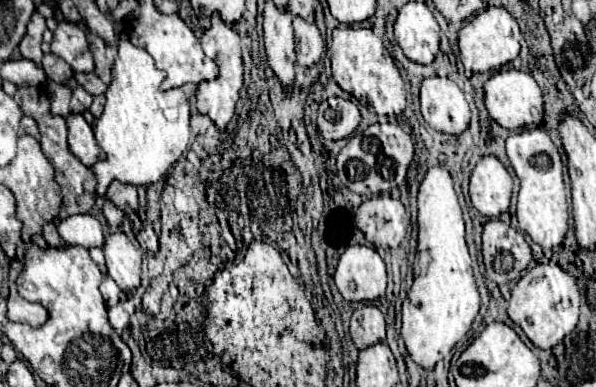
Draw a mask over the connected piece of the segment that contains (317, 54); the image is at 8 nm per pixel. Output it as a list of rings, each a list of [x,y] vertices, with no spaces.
[[[300,16],[292,20],[292,26],[294,26],[298,64],[304,68],[318,64],[324,54],[324,40],[320,36],[318,26],[312,20],[304,20]]]

